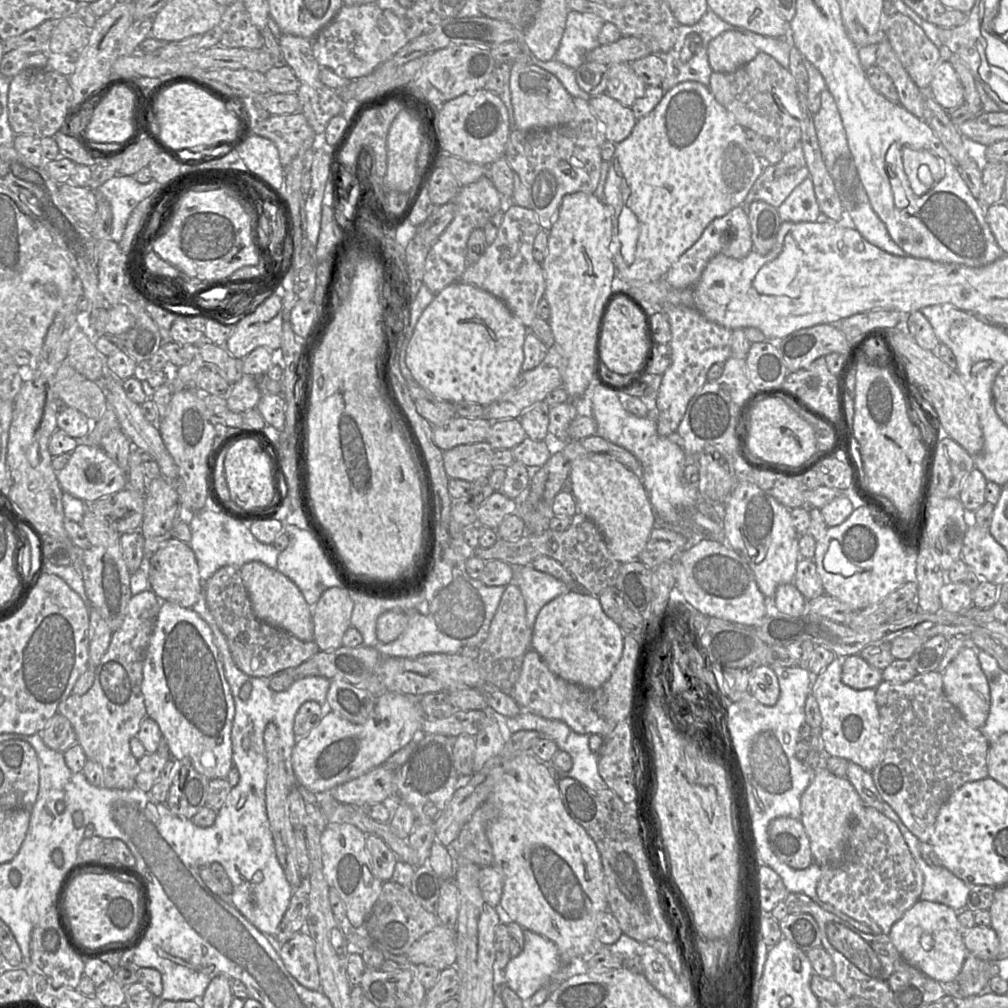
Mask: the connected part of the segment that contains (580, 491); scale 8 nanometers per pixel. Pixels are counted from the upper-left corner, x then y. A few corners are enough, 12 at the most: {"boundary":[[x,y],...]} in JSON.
{"boundary":[[582,456],[569,482],[578,512],[614,559],[639,561],[657,525],[641,478]]}

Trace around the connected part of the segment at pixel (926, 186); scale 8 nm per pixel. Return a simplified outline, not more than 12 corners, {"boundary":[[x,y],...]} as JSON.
{"boundary":[[903,147],[913,193],[926,193],[945,175],[926,150]]}

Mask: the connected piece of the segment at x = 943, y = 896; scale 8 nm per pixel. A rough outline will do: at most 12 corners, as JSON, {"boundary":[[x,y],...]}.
{"boundary":[[891,806],[883,812],[897,824],[918,869],[920,899],[964,910],[967,885],[945,867],[930,867],[920,840]]}

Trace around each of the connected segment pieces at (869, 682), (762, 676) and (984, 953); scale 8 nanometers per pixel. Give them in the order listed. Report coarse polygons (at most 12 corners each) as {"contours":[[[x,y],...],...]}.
{"contours":[[[858,654],[843,660],[841,680],[855,690],[875,689],[882,670]],[[767,665],[753,669],[748,692],[765,706],[780,695],[776,674]],[[991,927],[963,935],[969,954],[995,961],[999,939]]]}

